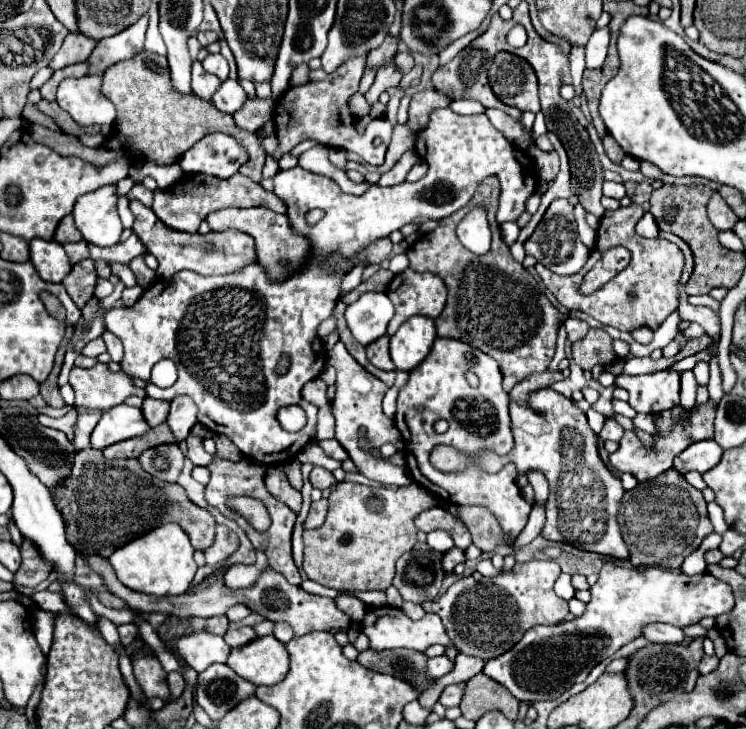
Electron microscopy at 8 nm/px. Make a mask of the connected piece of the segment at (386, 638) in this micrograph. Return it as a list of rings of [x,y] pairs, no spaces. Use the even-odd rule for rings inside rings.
[[[381,606],[381,608],[367,608],[363,620],[361,620],[363,632],[371,640],[373,650],[387,650],[387,648],[413,648],[419,652],[425,652],[433,644],[449,646],[451,640],[441,624],[441,618],[437,614],[425,614],[421,620],[408,618],[400,609],[391,606]]]

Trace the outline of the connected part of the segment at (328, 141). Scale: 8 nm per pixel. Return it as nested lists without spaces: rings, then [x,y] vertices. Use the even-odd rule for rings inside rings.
[[[365,56],[361,58],[353,58],[349,62],[345,62],[343,66],[337,68],[337,72],[333,72],[327,80],[323,82],[309,82],[305,86],[297,86],[297,88],[289,88],[275,106],[275,126],[277,126],[277,138],[279,138],[279,150],[273,158],[281,158],[285,152],[289,152],[291,148],[295,148],[299,142],[311,138],[317,140],[325,146],[335,146],[335,148],[343,148],[349,152],[359,154],[367,164],[373,166],[381,166],[391,134],[393,134],[393,124],[385,117],[373,119],[365,127],[365,132],[359,134],[353,128],[353,122],[349,122],[348,99],[358,92],[359,83],[363,76],[363,66],[365,66]],[[373,138],[381,138],[381,146],[373,146]]]

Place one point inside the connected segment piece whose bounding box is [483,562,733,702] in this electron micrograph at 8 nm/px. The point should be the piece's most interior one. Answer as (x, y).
(549, 659)

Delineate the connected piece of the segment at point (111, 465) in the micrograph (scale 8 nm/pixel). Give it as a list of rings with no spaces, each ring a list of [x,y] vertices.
[[[79,450],[75,454],[71,476],[57,486],[55,500],[59,512],[67,518],[67,540],[77,552],[91,552],[107,558],[117,548],[167,522],[179,524],[201,552],[215,540],[217,524],[211,512],[193,504],[183,486],[161,482],[147,474],[137,458],[105,460],[101,450]]]

